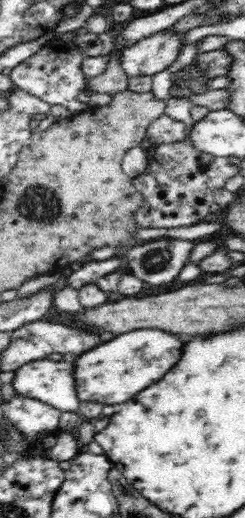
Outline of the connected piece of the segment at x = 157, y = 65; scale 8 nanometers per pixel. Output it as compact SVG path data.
M159 31L135 45L120 45L120 64L128 77L153 76L170 66L179 53L179 36Z

